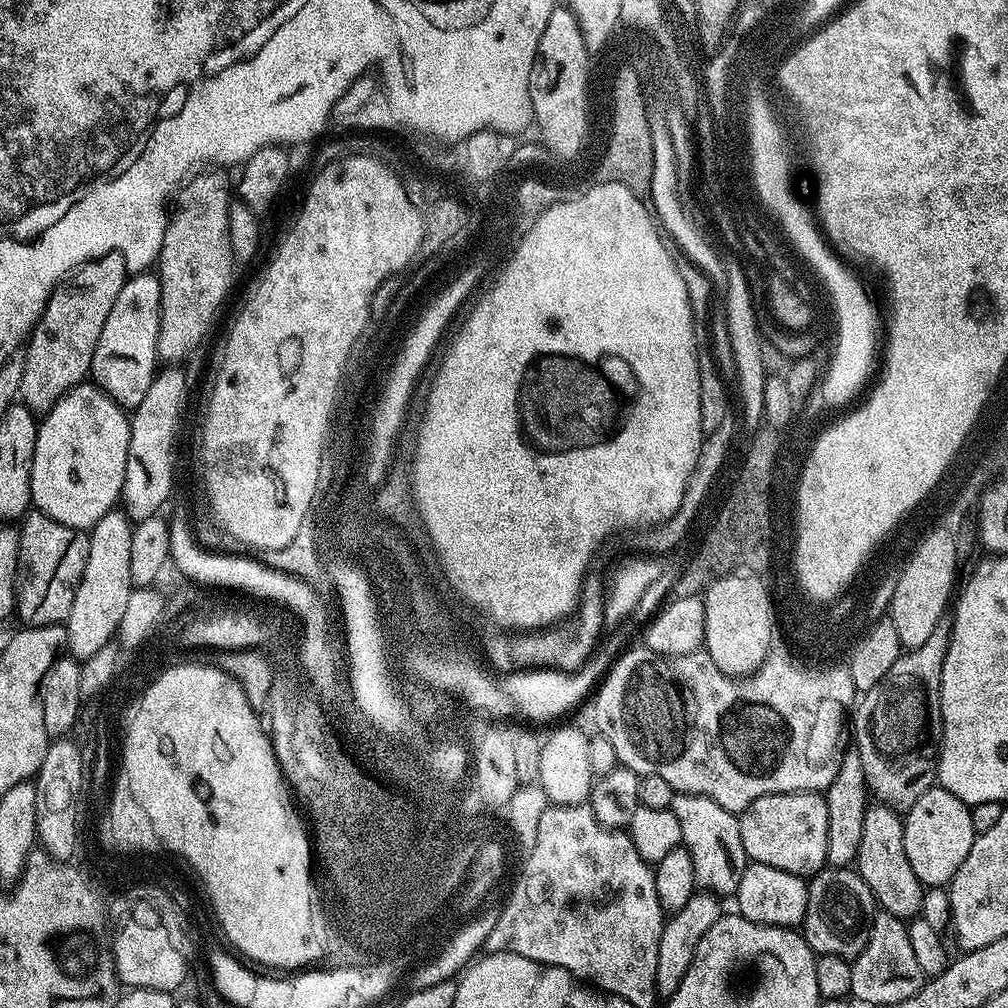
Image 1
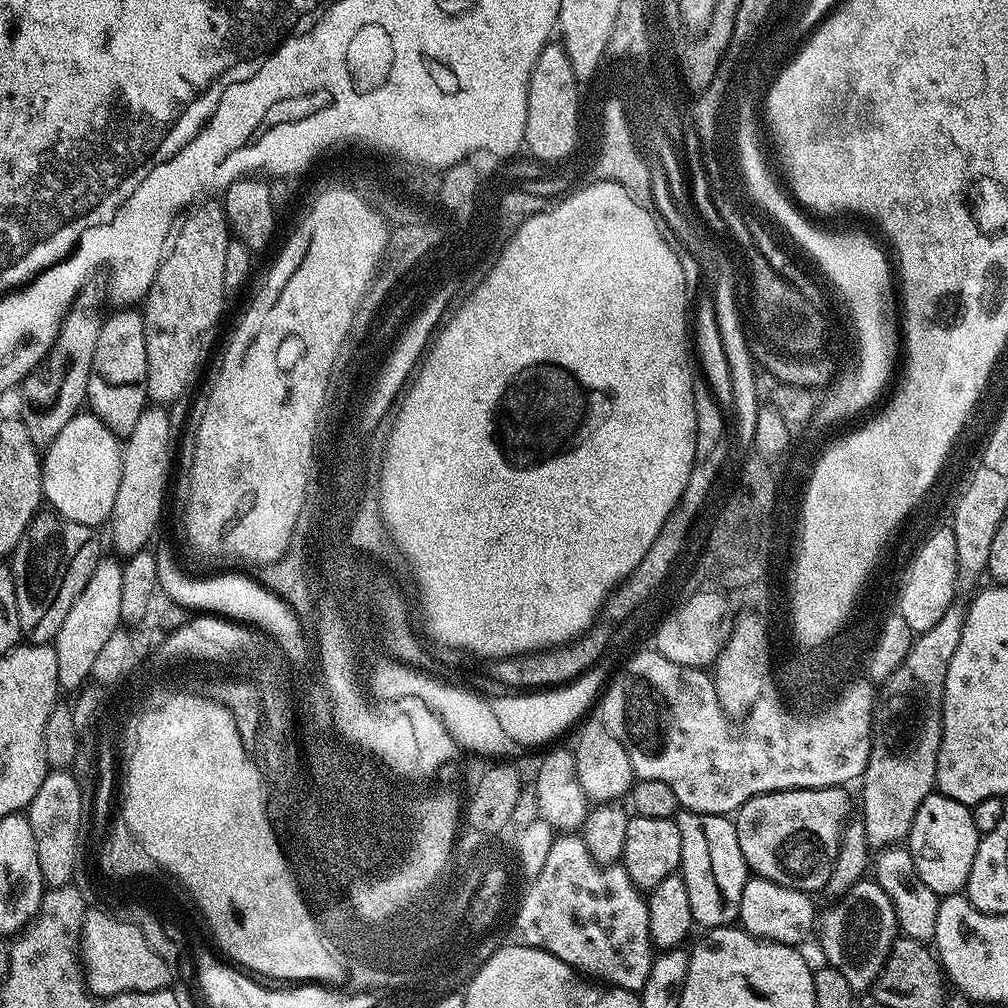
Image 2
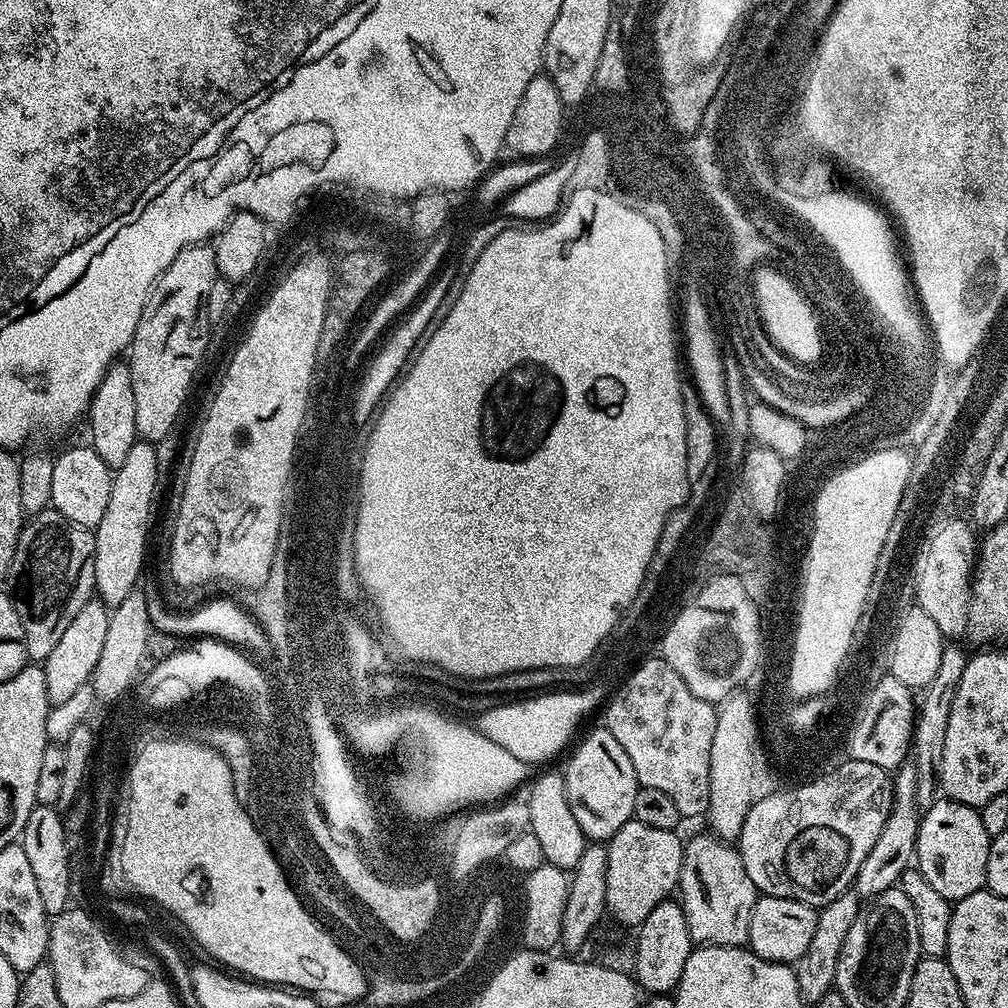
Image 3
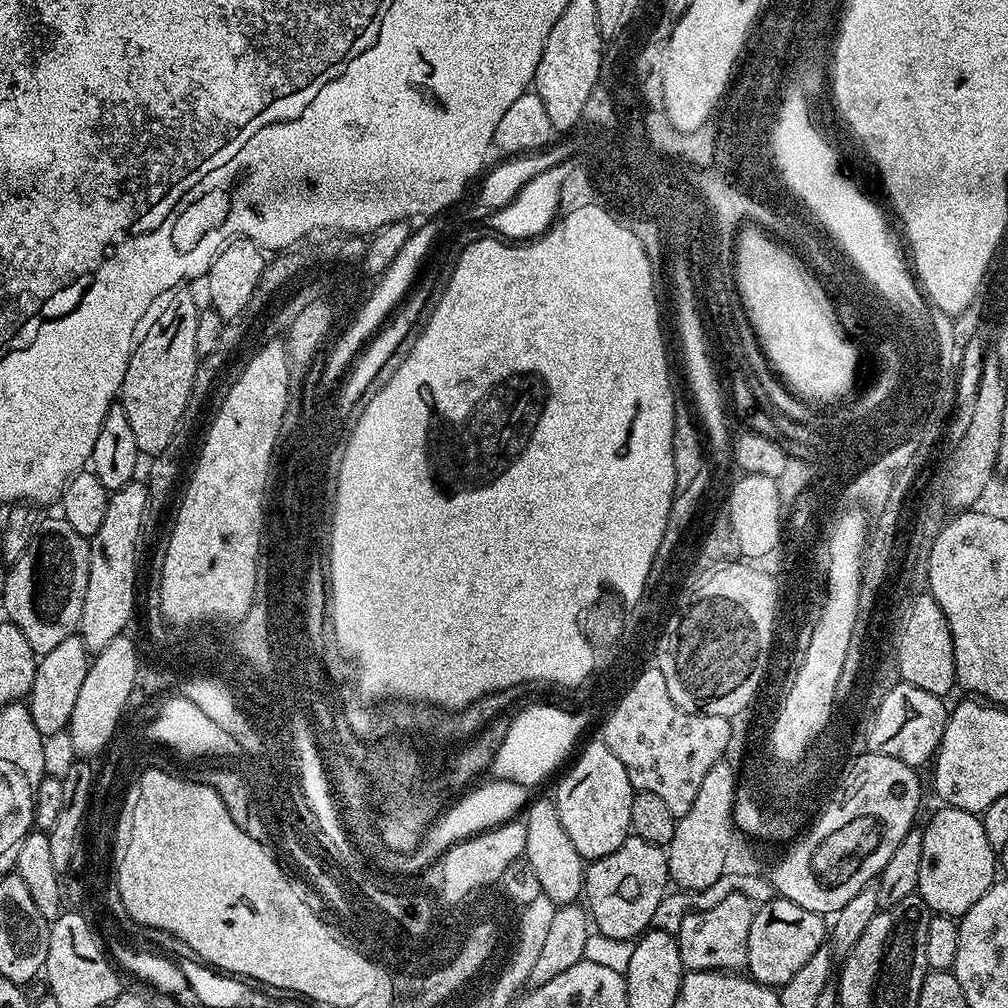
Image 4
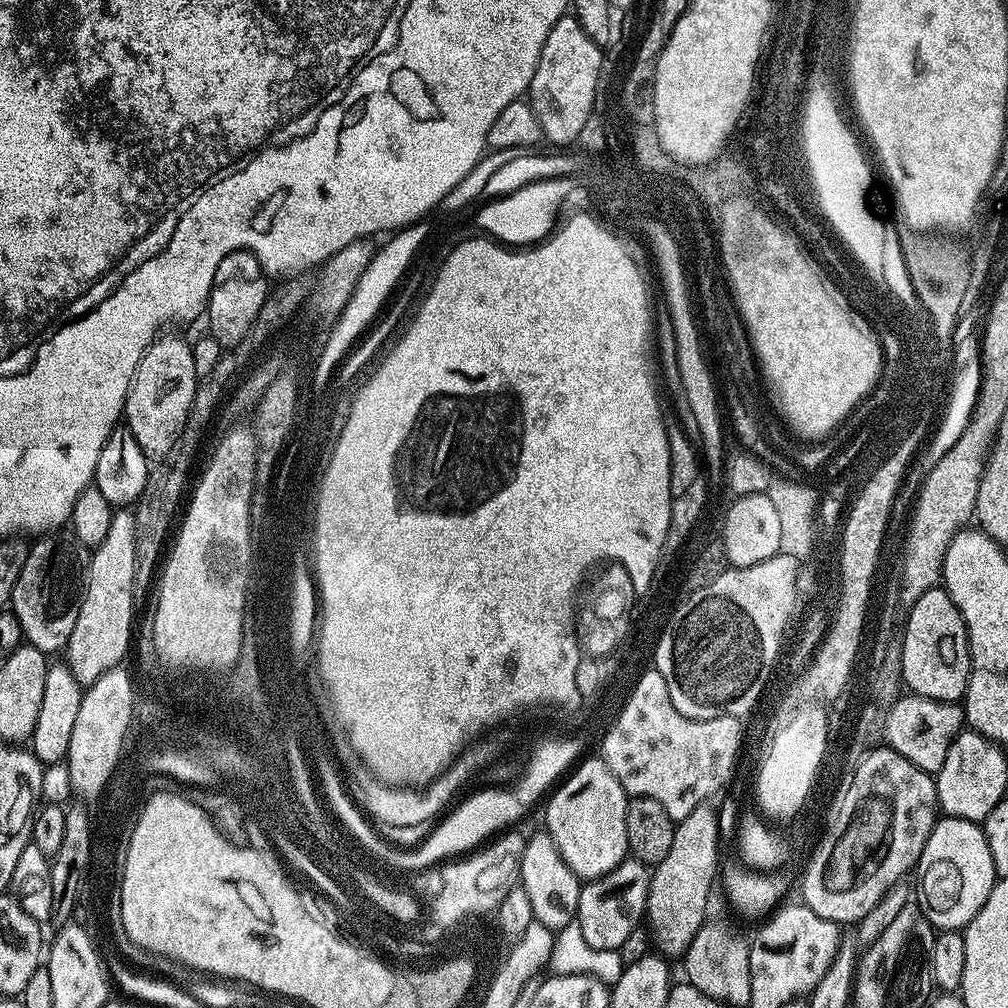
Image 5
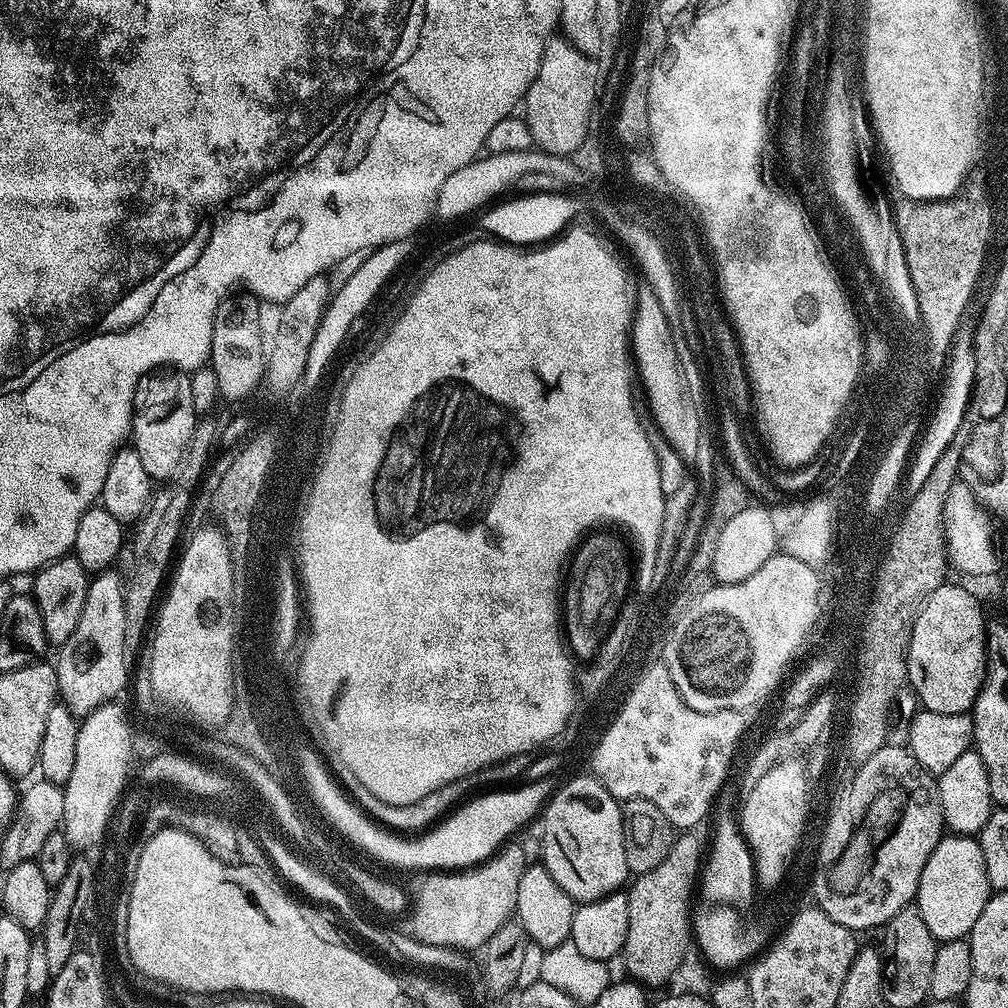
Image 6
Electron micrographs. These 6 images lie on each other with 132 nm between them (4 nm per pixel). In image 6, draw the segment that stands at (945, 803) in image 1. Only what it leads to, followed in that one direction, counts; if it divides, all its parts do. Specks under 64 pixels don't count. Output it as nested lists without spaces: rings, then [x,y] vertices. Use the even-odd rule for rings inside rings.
[[[955,834],[941,836],[938,846],[934,846],[934,854],[930,854],[930,858],[926,858],[926,866],[922,866],[922,878],[918,882],[914,901],[914,907],[922,914],[922,922],[926,922],[930,934],[934,934],[938,942],[965,939],[971,932],[974,922],[978,922],[978,914],[982,914],[989,895],[986,862],[982,858],[982,846],[979,839],[976,836]]]

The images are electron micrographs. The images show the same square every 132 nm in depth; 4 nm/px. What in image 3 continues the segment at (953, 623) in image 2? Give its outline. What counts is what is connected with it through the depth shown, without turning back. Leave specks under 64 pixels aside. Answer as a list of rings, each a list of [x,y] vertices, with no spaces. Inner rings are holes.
[[[905,762],[895,769],[892,776],[892,809],[888,811],[882,834],[866,854],[866,862],[858,866],[854,891],[861,898],[871,898],[886,890],[897,887],[902,874],[913,867],[914,857],[918,851],[916,835],[920,829],[921,811],[916,806],[916,765]]]

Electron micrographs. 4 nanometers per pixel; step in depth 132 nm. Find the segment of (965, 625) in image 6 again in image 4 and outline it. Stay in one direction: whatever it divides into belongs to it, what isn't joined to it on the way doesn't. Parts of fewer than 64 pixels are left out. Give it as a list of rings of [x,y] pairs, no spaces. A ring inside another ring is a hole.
[[[917,594],[913,598],[904,628],[899,633],[897,660],[901,681],[918,686],[918,690],[944,698],[951,688],[957,687],[954,638],[946,614],[942,614],[942,606],[938,606],[932,595]]]

